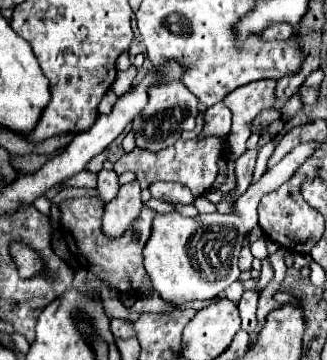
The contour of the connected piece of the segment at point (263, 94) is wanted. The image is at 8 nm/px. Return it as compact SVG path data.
M263 79L243 85L231 91L223 103L233 113L233 125L227 135L229 139L225 141L225 151L227 157L235 161L245 153L245 141L251 135L253 117L275 103L275 81Z

